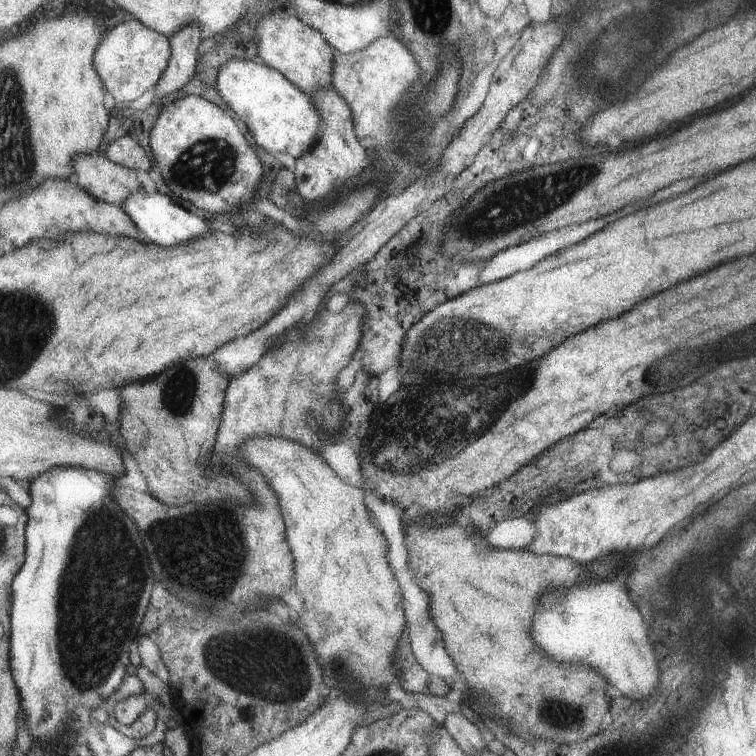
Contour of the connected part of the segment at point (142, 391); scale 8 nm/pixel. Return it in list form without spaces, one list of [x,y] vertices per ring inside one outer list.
[[[213,356],[209,358],[195,358],[195,360],[187,360],[187,362],[179,362],[175,366],[171,366],[169,370],[165,370],[165,374],[161,374],[159,378],[149,378],[145,382],[137,382],[137,384],[129,384],[125,388],[121,388],[121,396],[125,400],[125,410],[121,414],[121,436],[123,436],[123,442],[129,450],[129,454],[133,456],[133,460],[137,462],[137,468],[139,472],[145,476],[147,480],[147,486],[149,486],[149,494],[159,498],[161,502],[165,502],[167,506],[185,506],[187,502],[191,504],[209,504],[209,502],[217,502],[217,500],[223,500],[223,502],[235,502],[235,504],[243,504],[243,506],[249,506],[255,502],[255,494],[249,490],[251,486],[247,486],[239,476],[235,478],[235,482],[227,482],[227,488],[223,488],[219,484],[219,480],[213,478],[213,466],[211,462],[215,462],[215,446],[217,446],[217,438],[219,438],[219,430],[223,426],[223,412],[227,410],[227,388],[231,386],[231,380],[219,370],[217,362]]]

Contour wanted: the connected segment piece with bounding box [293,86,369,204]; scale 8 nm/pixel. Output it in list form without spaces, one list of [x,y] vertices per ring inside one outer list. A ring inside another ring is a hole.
[[[331,86],[329,90],[323,90],[315,96],[311,96],[317,106],[323,112],[325,118],[325,134],[323,140],[319,142],[319,146],[313,150],[313,154],[307,154],[305,158],[297,160],[297,168],[295,168],[295,188],[297,192],[303,196],[305,202],[309,204],[319,204],[321,196],[327,196],[333,188],[341,188],[343,182],[359,176],[367,166],[367,144],[361,142],[357,128],[355,128],[355,116],[353,116],[353,108],[349,106],[349,102]]]

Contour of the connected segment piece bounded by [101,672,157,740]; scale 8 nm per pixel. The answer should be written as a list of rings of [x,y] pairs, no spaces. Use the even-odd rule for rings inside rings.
[[[129,672],[127,674],[127,678],[123,680],[123,686],[119,686],[119,690],[111,696],[111,698],[107,698],[101,706],[103,708],[107,708],[107,712],[109,712],[109,724],[113,726],[113,728],[117,728],[121,734],[125,734],[125,736],[131,736],[131,738],[147,738],[151,732],[155,732],[155,724],[157,724],[157,712],[153,710],[153,708],[147,708],[131,726],[123,726],[117,718],[115,718],[115,706],[117,706],[117,702],[119,700],[123,700],[123,698],[127,698],[127,696],[137,696],[137,694],[141,694],[143,692],[143,682],[135,676],[135,672]]]

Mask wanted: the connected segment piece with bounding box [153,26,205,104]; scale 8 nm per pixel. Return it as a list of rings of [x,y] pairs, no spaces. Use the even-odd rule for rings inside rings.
[[[187,26],[187,30],[171,38],[175,54],[171,58],[171,66],[165,78],[155,88],[153,104],[161,104],[165,98],[169,98],[171,94],[177,94],[181,88],[185,88],[191,82],[191,78],[197,72],[197,64],[199,64],[197,58],[199,58],[203,40],[205,38],[199,26]]]

